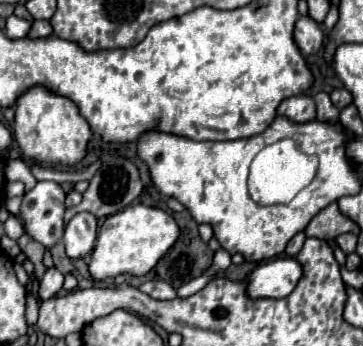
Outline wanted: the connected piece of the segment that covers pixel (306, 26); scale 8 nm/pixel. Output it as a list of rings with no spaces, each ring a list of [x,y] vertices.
[[[310,16],[298,18],[296,28],[294,28],[294,40],[304,56],[318,52],[324,44],[324,38],[326,38],[326,32],[316,20],[312,20]]]

